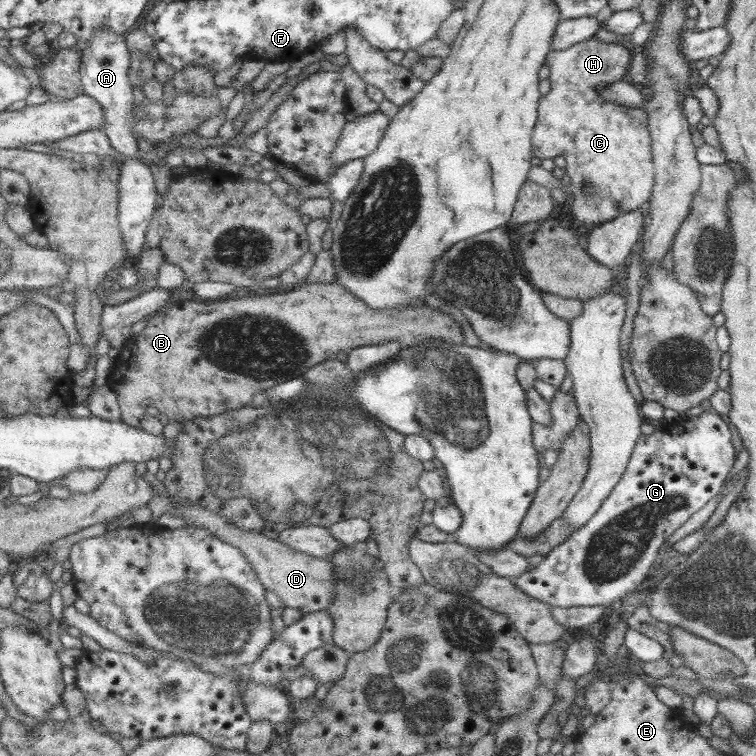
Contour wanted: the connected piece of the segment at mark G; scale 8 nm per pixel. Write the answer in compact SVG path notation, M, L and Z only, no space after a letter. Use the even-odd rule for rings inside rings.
M711 410L703 411L699 416L691 417L690 419L682 418L682 422L673 424L671 428L655 429L655 432L649 434L649 436L641 434L635 441L625 470L621 473L619 480L617 480L615 486L609 491L605 500L601 502L601 506L597 507L593 516L591 516L583 526L580 526L577 531L571 532L564 542L554 546L548 554L545 555L543 562L537 564L537 566L529 570L529 572L521 573L517 577L514 577L512 583L518 586L521 592L528 594L531 598L543 602L543 604L548 606L599 606L602 604L610 605L612 602L615 602L615 600L621 600L625 594L629 594L629 592L633 592L633 590L641 587L641 584L647 578L646 574L650 573L649 569L655 560L655 556L657 556L659 546L661 546L661 544L673 534L673 531L677 530L693 512L697 512L705 502L711 500L711 498L716 495L717 490L719 490L719 487L723 484L723 480L725 480L725 476L727 476L727 472L731 470L735 456L736 454L731 444L731 436L727 423Z

